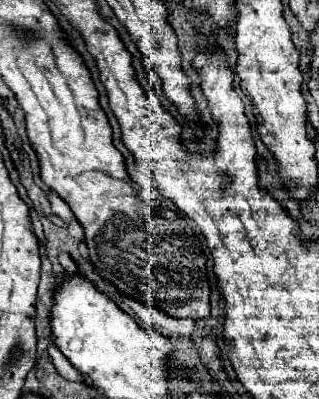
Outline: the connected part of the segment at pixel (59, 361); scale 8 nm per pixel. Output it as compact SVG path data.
M50 341L47 347L48 355L58 370L58 373L69 381L85 382L83 375L62 355L59 349Z

